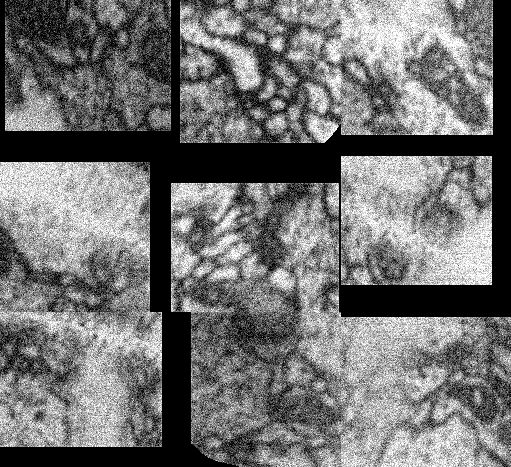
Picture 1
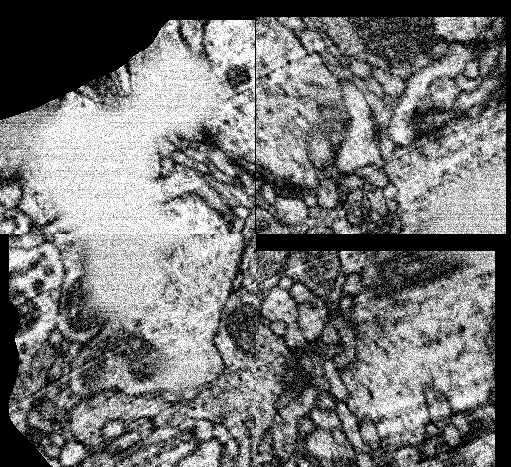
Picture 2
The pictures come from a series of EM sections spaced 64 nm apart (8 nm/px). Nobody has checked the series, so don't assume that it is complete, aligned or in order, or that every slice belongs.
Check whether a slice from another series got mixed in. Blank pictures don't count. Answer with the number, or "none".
none

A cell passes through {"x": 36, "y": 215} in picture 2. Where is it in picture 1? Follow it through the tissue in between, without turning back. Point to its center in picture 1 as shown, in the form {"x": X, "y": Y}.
{"x": 449, "y": 339}

